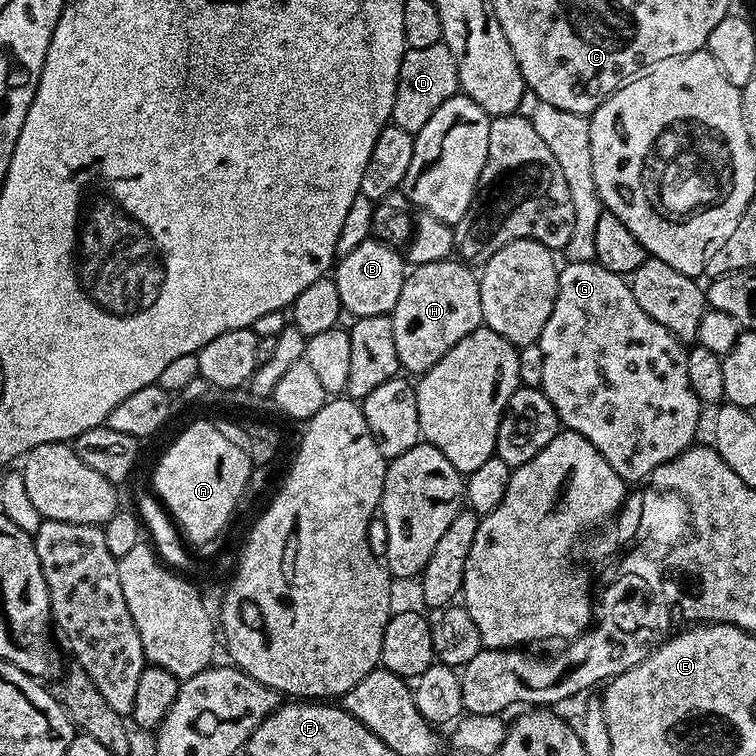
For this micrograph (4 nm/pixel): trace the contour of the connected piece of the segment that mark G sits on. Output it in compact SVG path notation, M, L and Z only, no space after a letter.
M591 260L565 263L560 268L554 310L546 318L538 343L545 359L540 388L550 398L561 425L589 440L625 482L647 481L655 468L692 447L700 428L702 405L686 374L685 345L638 306L625 277Z

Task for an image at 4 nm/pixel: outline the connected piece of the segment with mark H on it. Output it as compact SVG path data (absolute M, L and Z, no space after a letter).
M456 258L417 264L405 275L402 294L398 294L398 302L390 315L401 369L405 373L422 374L430 370L446 350L458 346L462 338L484 324L477 273Z

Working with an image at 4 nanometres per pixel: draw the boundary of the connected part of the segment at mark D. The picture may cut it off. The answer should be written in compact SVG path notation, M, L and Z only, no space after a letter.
M443 42L434 46L408 48L398 70L398 86L394 94L391 123L413 134L420 132L422 126L430 122L430 114L434 114L434 110L438 110L438 106L446 102L446 98L457 95L459 87L456 59Z

